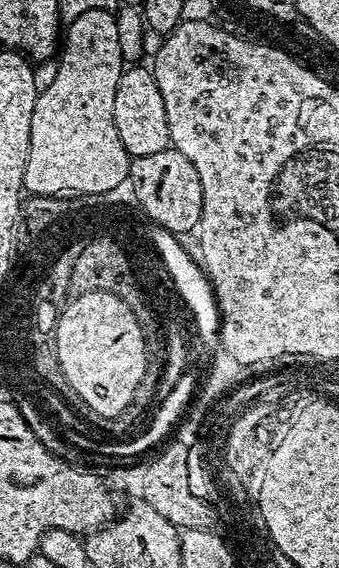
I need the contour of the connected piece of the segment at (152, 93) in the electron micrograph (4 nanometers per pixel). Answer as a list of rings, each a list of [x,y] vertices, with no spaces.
[[[126,64],[119,78],[119,86],[115,86],[113,121],[123,150],[127,150],[133,160],[152,158],[154,154],[163,154],[163,150],[170,148],[173,139],[167,118],[167,102],[163,102],[163,92],[152,67]]]

